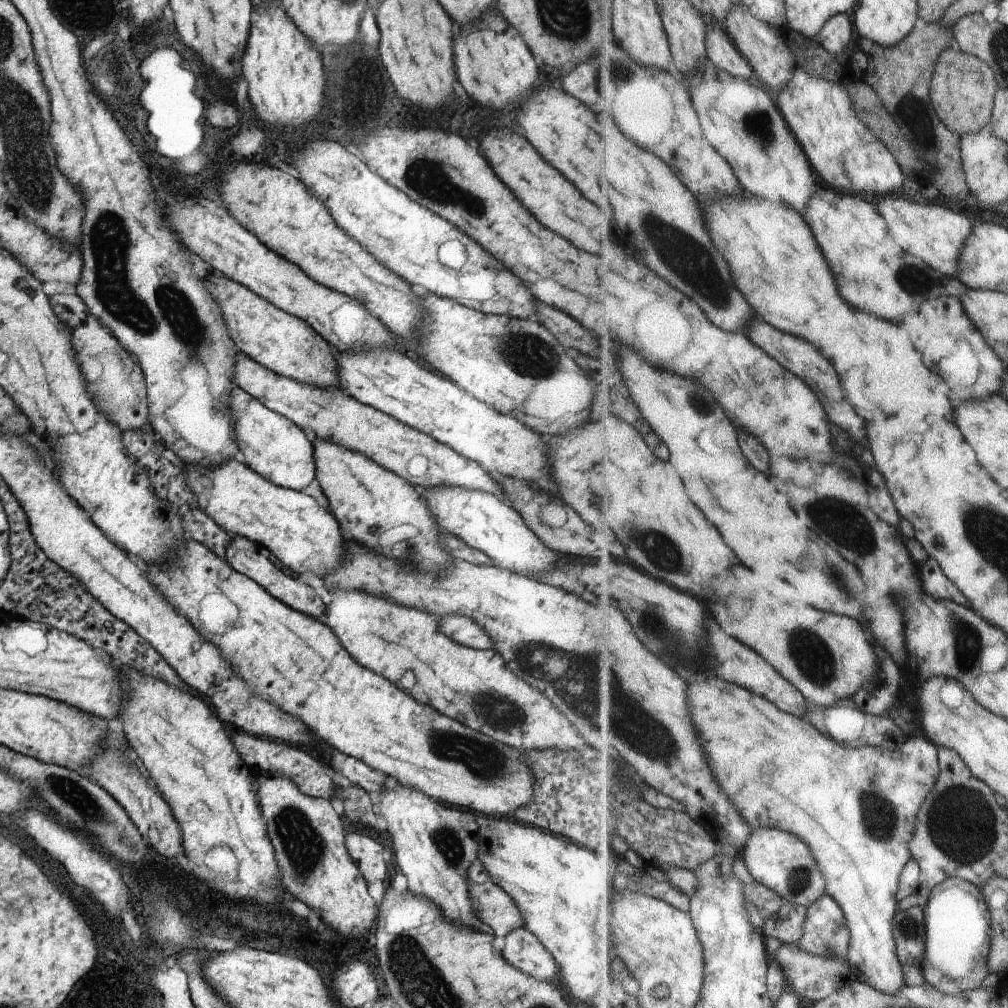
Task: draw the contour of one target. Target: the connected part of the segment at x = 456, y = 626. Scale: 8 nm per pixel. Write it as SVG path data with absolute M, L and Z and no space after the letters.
M444 616L440 618L440 632L450 640L470 646L470 648L490 648L488 634L470 618L464 616Z

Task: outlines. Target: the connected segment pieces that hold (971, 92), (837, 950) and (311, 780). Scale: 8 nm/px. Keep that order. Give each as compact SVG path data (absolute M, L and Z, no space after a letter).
M946 49L942 53L934 80L932 80L932 104L946 123L961 135L979 133L991 127L995 117L997 96L1002 88L994 67L981 56L967 50Z
M826 894L809 910L804 938L798 943L814 954L844 957L849 960L853 934L841 903Z
M238 731L231 737L234 748L237 749L242 761L249 765L254 771L272 773L285 777L294 783L299 791L311 797L323 799L333 798L336 786L332 778L322 768L324 764L316 758L309 756L306 752L298 749L298 746L272 741L257 737L244 731Z

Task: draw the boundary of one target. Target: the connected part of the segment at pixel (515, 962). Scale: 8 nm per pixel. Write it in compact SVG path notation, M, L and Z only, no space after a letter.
M525 926L515 928L505 936L505 946L501 955L514 968L524 974L533 976L541 981L550 981L558 978L559 970L554 957L546 950L546 947Z

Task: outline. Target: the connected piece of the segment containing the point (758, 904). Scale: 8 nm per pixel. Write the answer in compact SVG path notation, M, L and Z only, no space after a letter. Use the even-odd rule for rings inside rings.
M742 854L735 858L734 870L736 876L745 883L747 906L751 910L753 923L763 930L768 921L784 908L788 900L777 890L762 884L750 872L749 866Z

